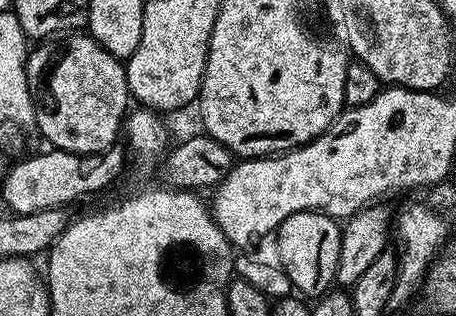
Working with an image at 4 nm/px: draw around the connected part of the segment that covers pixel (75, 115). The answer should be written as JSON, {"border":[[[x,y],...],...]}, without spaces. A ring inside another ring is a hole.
{"border":[[[75,30],[70,34],[64,35],[62,38],[48,38],[42,42],[36,43],[34,47],[30,49],[27,58],[27,76],[28,86],[31,91],[31,96],[35,104],[35,123],[34,127],[39,128],[39,132],[48,140],[48,145],[51,148],[60,148],[63,152],[76,152],[82,156],[88,156],[89,154],[97,154],[98,152],[104,152],[107,148],[116,147],[118,138],[121,136],[121,129],[125,124],[125,117],[129,111],[129,93],[127,90],[127,69],[124,61],[118,60],[113,54],[109,54],[109,50],[105,50],[96,40],[93,39],[90,34],[84,34],[82,31]]]}

